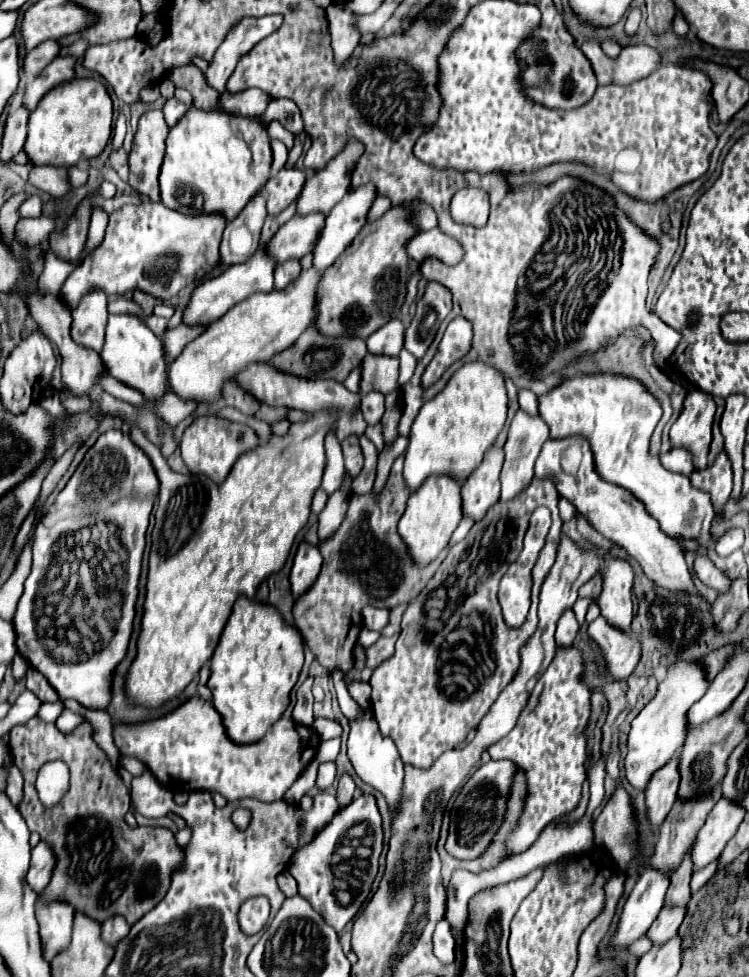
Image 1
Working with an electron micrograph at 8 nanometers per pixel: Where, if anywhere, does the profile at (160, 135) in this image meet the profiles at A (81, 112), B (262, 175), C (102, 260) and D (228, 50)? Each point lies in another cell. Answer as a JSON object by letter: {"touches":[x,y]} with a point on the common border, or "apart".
{"A":"apart","B":{"touches":[160,169]},"C":{"touches":[151,200]},"D":"apart"}

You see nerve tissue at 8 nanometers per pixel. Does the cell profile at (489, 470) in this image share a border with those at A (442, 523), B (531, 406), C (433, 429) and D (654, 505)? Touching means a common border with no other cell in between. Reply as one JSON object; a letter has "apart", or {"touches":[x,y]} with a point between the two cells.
{"A":{"touches":[461,500]},"B":"apart","C":{"touches":[478,465]},"D":"apart"}

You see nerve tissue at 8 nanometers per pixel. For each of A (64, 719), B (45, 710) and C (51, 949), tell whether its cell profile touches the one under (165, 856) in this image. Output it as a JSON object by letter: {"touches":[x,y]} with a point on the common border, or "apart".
{"A":{"touches":[68,731]},"B":{"touches":[45,721]},"C":{"touches":[58,902]}}

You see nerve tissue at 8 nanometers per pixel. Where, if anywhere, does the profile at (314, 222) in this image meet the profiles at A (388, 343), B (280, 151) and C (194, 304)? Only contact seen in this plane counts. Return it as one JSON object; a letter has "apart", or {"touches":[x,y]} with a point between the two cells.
{"A":"apart","B":"apart","C":{"touches":[269,255]}}

